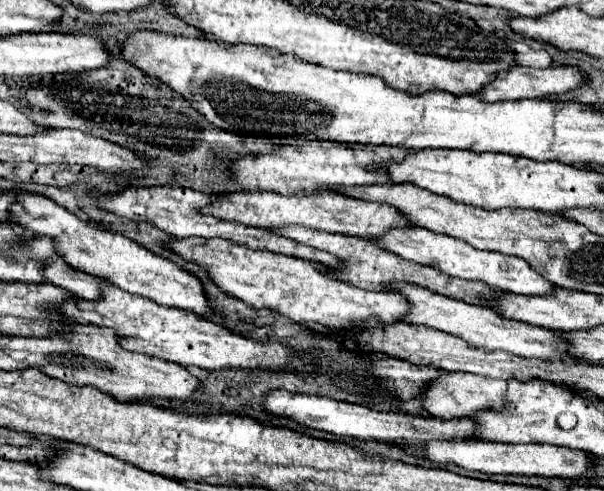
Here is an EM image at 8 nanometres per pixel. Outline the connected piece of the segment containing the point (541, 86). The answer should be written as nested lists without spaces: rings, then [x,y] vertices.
[[[514,67],[506,69],[506,73],[498,73],[494,81],[486,83],[476,97],[488,103],[496,101],[508,101],[508,99],[544,99],[554,93],[566,93],[570,89],[586,85],[588,79],[576,69],[576,67],[548,67],[548,69],[536,69],[536,67]]]

